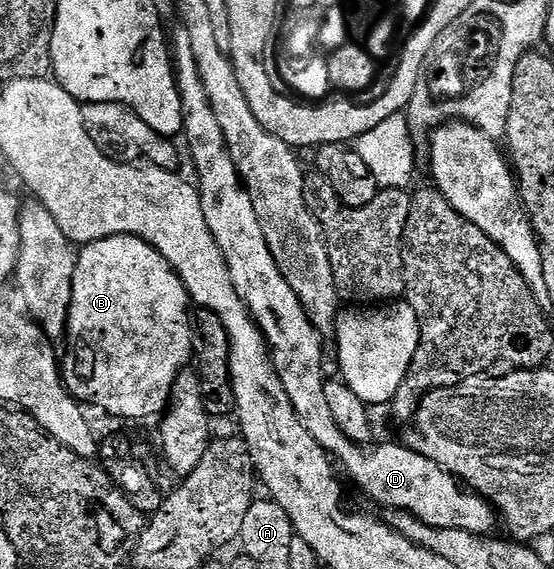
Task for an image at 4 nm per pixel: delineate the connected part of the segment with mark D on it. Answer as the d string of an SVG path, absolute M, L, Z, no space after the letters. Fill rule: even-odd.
M186 43L179 44L174 48L174 71L184 115L182 136L188 139L188 152L196 167L195 179L198 181L202 214L228 268L230 282L238 298L264 336L272 359L272 369L286 390L286 398L290 400L294 414L298 414L310 438L322 446L322 450L339 465L342 472L344 467L343 475L348 475L384 510L409 512L414 518L426 522L426 526L442 530L464 530L475 536L492 536L498 525L496 509L487 500L465 488L456 477L442 470L442 466L413 452L403 443L364 447L355 444L346 438L346 434L342 434L342 430L338 430L338 422L334 422L330 406L326 406L321 333L308 320L294 290L286 286L286 278L282 278L270 254L270 246L266 246L266 238L262 234L258 214L254 214L248 189L234 166L234 158L230 158L226 138L222 138L222 126L218 126L218 117L214 115L214 110L210 110L210 98L206 98L206 86L202 86L194 55Z

